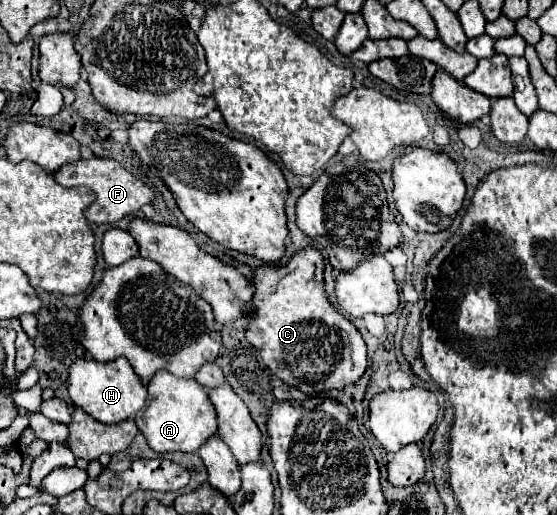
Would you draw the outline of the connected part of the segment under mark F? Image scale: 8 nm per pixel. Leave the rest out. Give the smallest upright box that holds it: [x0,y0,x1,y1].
[55,157,153,223]

